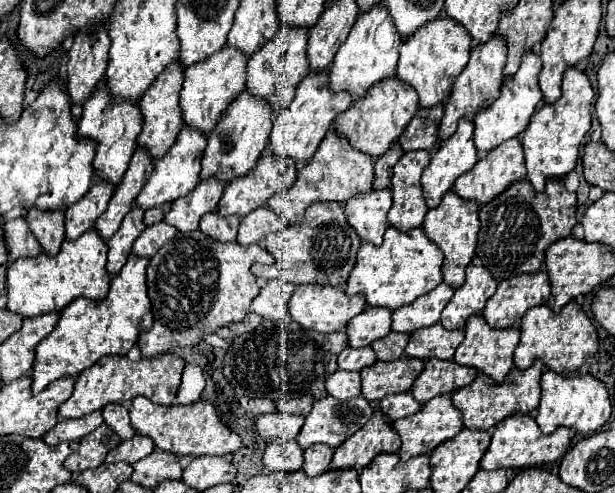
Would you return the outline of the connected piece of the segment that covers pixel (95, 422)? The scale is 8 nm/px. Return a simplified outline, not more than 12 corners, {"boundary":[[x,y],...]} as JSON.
{"boundary":[[101,410],[77,418],[59,420],[43,442],[57,446],[79,442],[103,422]]}

